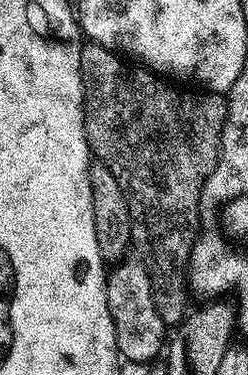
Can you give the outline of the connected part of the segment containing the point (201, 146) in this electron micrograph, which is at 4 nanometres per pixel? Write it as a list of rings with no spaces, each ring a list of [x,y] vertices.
[[[90,42],[84,43],[81,50],[81,82],[83,83],[83,125],[87,135],[87,144],[91,148],[92,157],[98,163],[103,164],[117,178],[121,190],[125,194],[125,202],[129,206],[131,215],[131,243],[134,251],[139,251],[138,259],[145,266],[147,277],[151,283],[151,293],[153,302],[157,306],[157,314],[161,314],[164,325],[178,326],[183,323],[187,308],[187,296],[189,297],[187,283],[187,266],[191,263],[191,251],[195,245],[195,237],[201,231],[199,223],[199,199],[203,183],[209,178],[209,174],[217,166],[219,161],[219,139],[223,133],[223,123],[227,117],[227,98],[226,95],[199,90],[187,90],[191,92],[181,92],[169,84],[165,84],[164,79],[157,79],[156,75],[143,66],[134,66],[129,64],[125,66],[126,61],[118,54],[108,51],[100,44]]]

